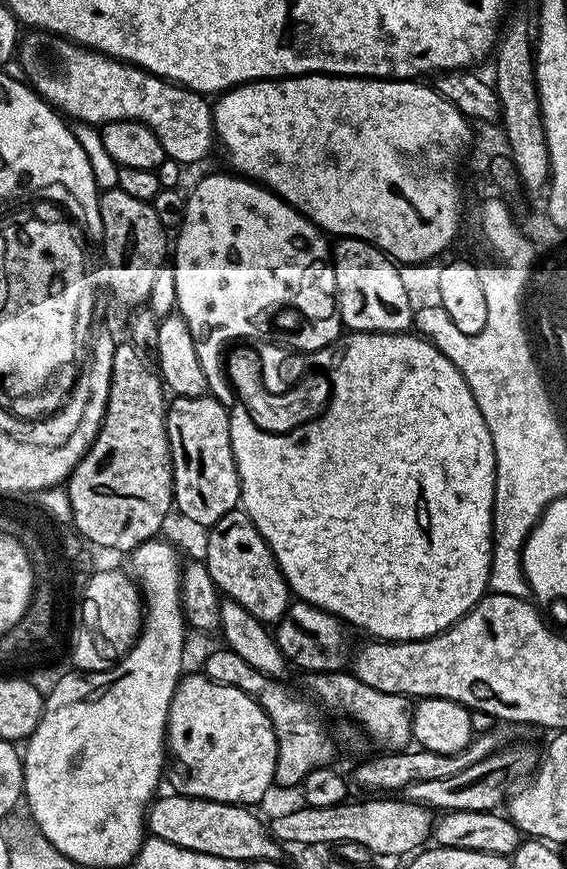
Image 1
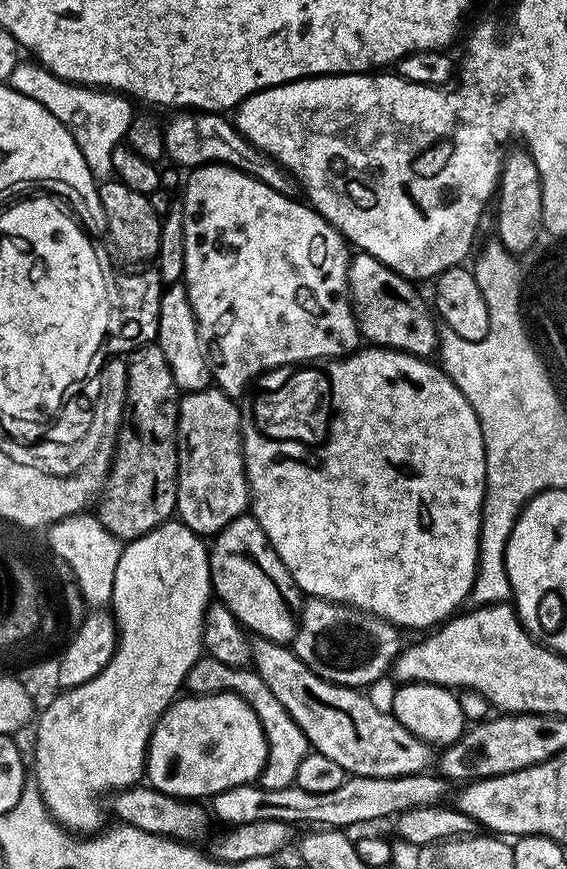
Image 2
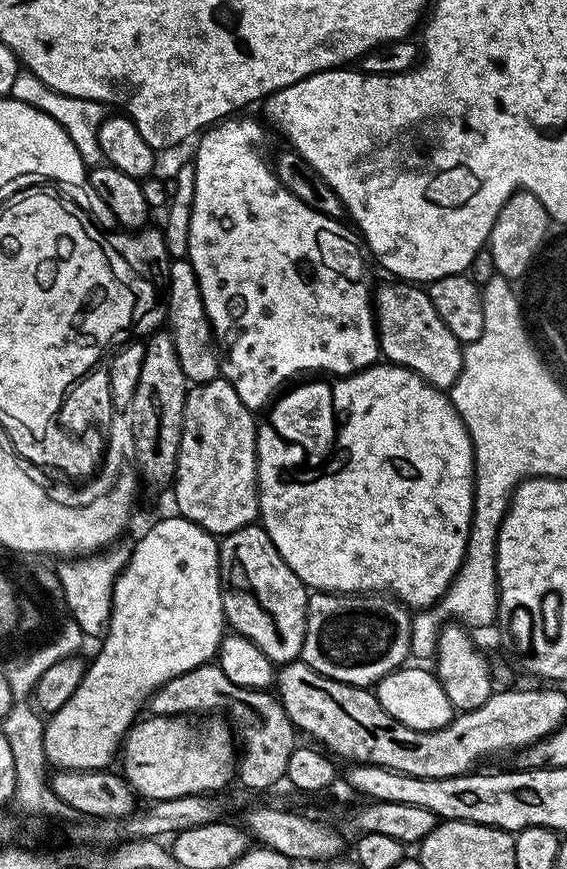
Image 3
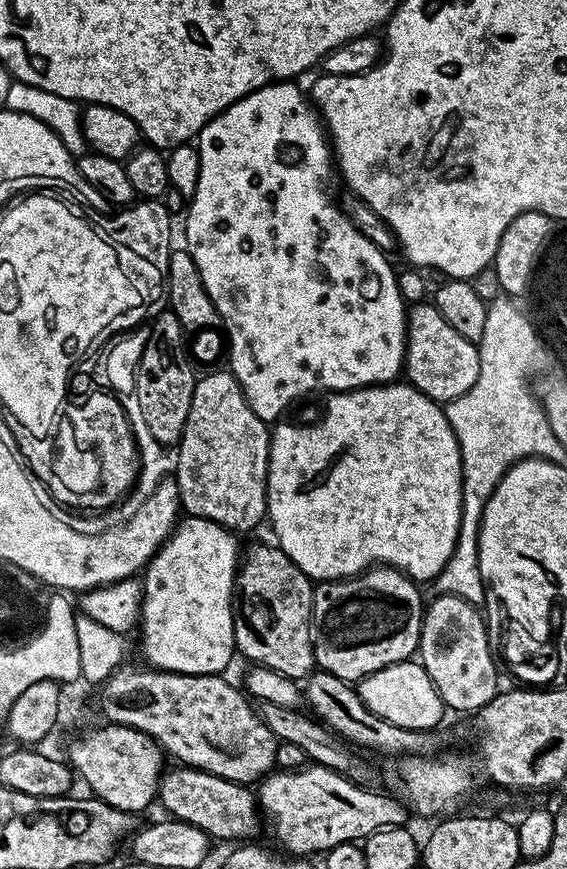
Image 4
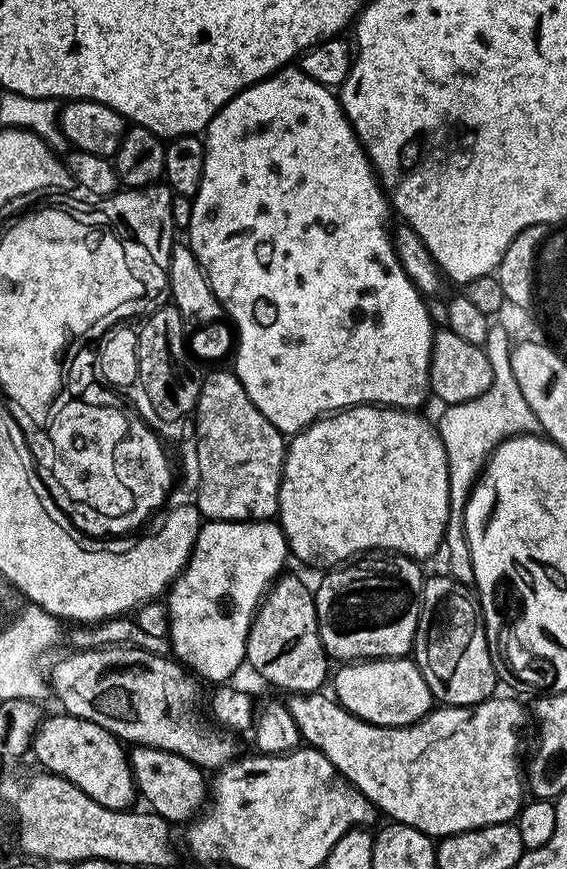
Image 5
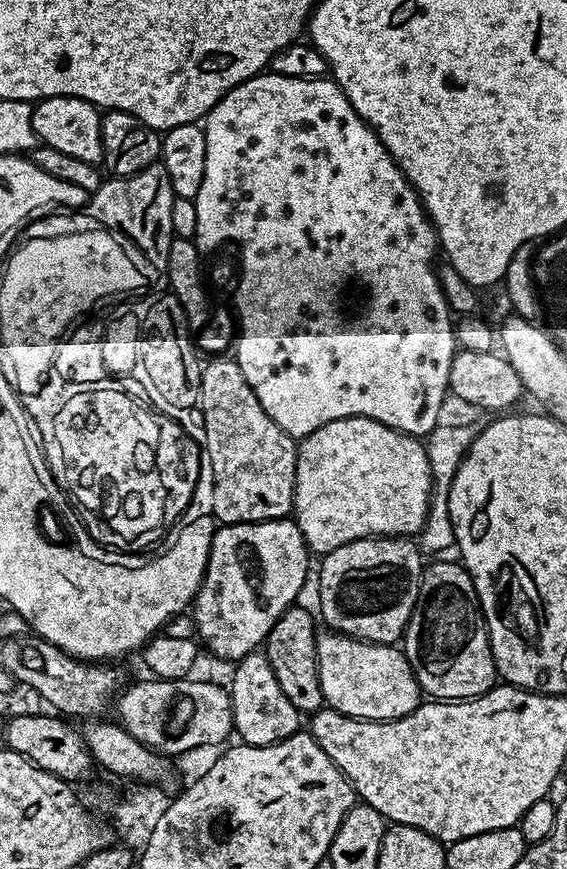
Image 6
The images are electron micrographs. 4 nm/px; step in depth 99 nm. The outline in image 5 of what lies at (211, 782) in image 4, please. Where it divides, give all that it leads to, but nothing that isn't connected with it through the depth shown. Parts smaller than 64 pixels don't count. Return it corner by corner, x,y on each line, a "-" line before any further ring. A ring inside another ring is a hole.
140,745
129,751
129,760
137,791
142,798
144,796
151,811
171,824
186,824
199,815
208,797
208,780
203,769
177,752

